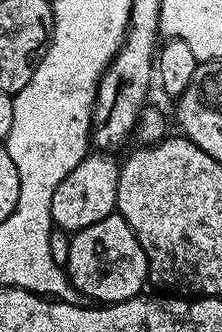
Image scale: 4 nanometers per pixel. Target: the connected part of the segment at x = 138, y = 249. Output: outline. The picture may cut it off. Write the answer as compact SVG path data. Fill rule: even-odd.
M119 214L102 218L102 222L94 222L94 226L86 226L71 237L66 271L72 285L85 298L104 306L137 299L148 284L146 254L134 230Z

